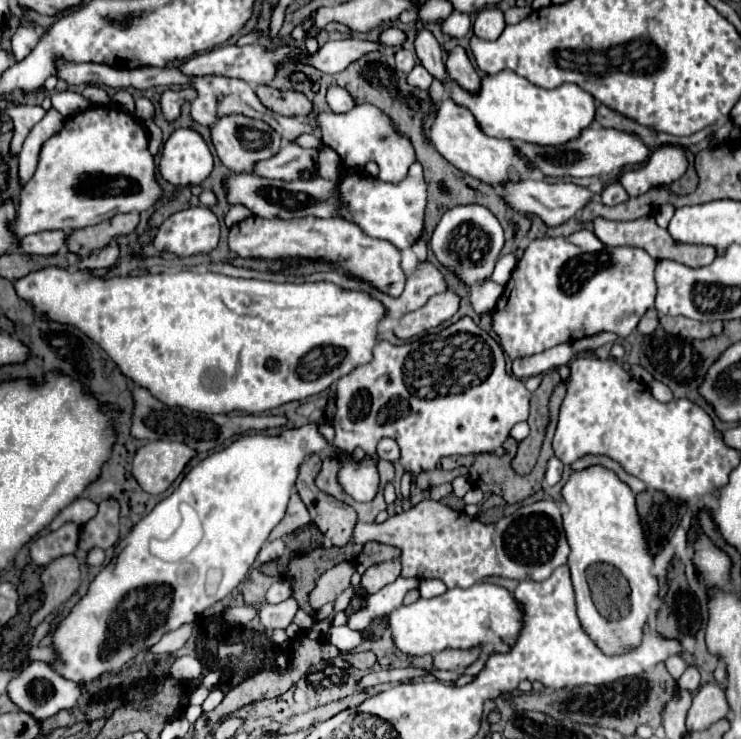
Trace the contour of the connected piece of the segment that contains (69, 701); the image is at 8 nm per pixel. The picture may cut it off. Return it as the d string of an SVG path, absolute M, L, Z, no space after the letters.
M34 661L30 663L20 677L12 679L8 685L8 695L10 699L26 713L34 715L38 721L44 721L52 715L56 715L62 709L72 709L80 697L80 685L72 683L68 679L62 679L56 671L52 671L46 663Z

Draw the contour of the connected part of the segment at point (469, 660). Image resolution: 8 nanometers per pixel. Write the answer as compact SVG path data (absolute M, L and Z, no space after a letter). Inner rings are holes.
M446 649L446 651L434 655L434 669L464 671L464 669L468 669L478 657L480 657L480 649L470 649L470 651Z

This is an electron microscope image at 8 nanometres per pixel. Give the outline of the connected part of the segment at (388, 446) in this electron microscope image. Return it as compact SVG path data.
M386 437L386 439L382 439L382 441L378 443L378 455L380 455L380 459L396 461L396 459L400 457L400 447L398 447L398 443L396 443L394 439Z

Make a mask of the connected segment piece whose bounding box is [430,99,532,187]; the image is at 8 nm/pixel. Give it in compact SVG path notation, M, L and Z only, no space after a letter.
M452 99L442 101L440 111L430 127L430 141L454 167L490 187L504 187L510 181L522 181L524 175L532 171L530 161L522 157L520 149L510 139L494 139L486 135L476 117L472 115L472 111L454 103Z

